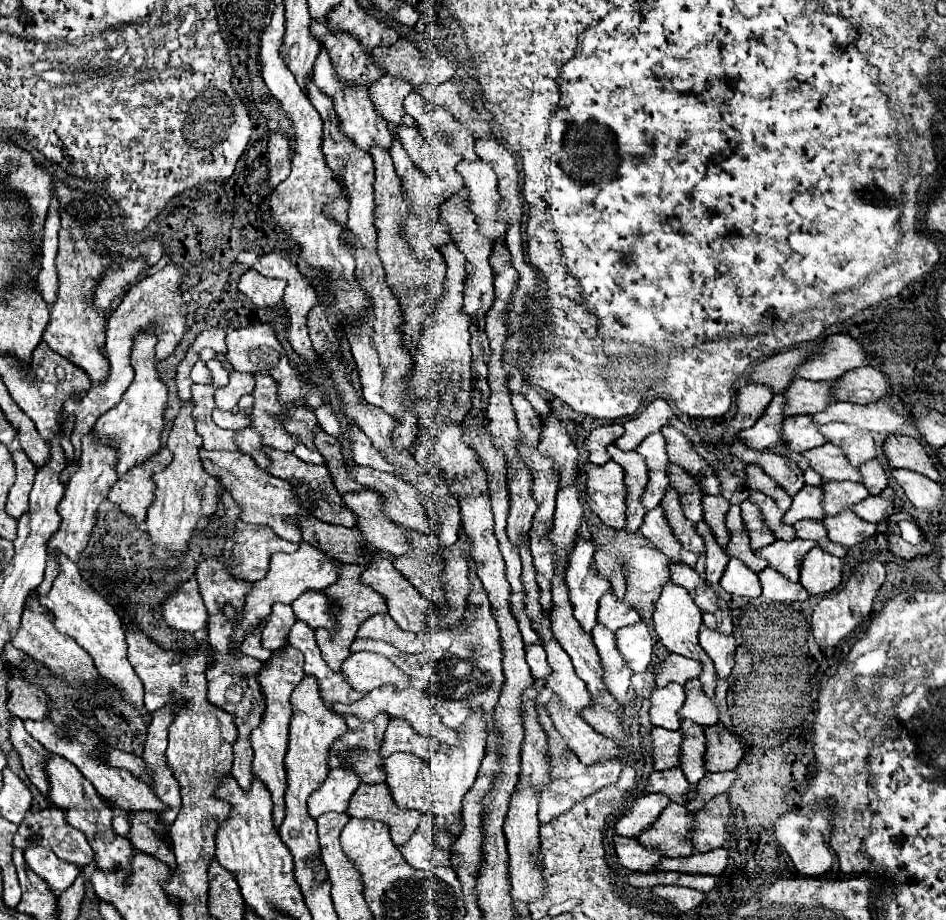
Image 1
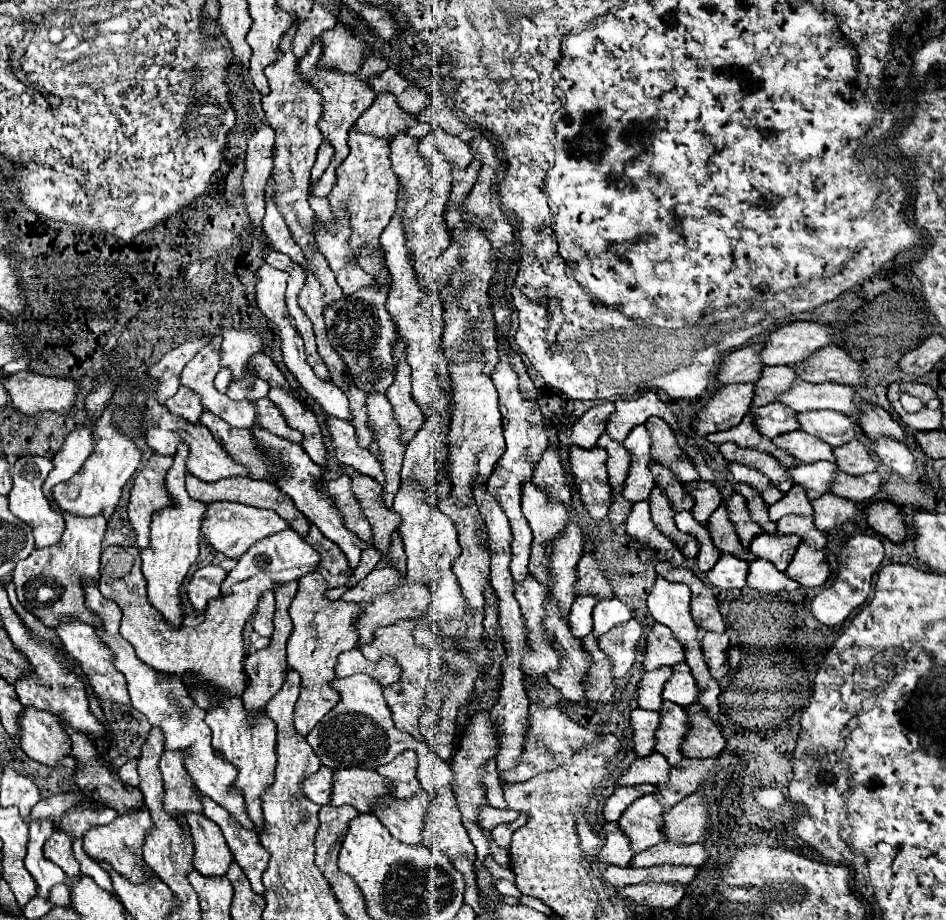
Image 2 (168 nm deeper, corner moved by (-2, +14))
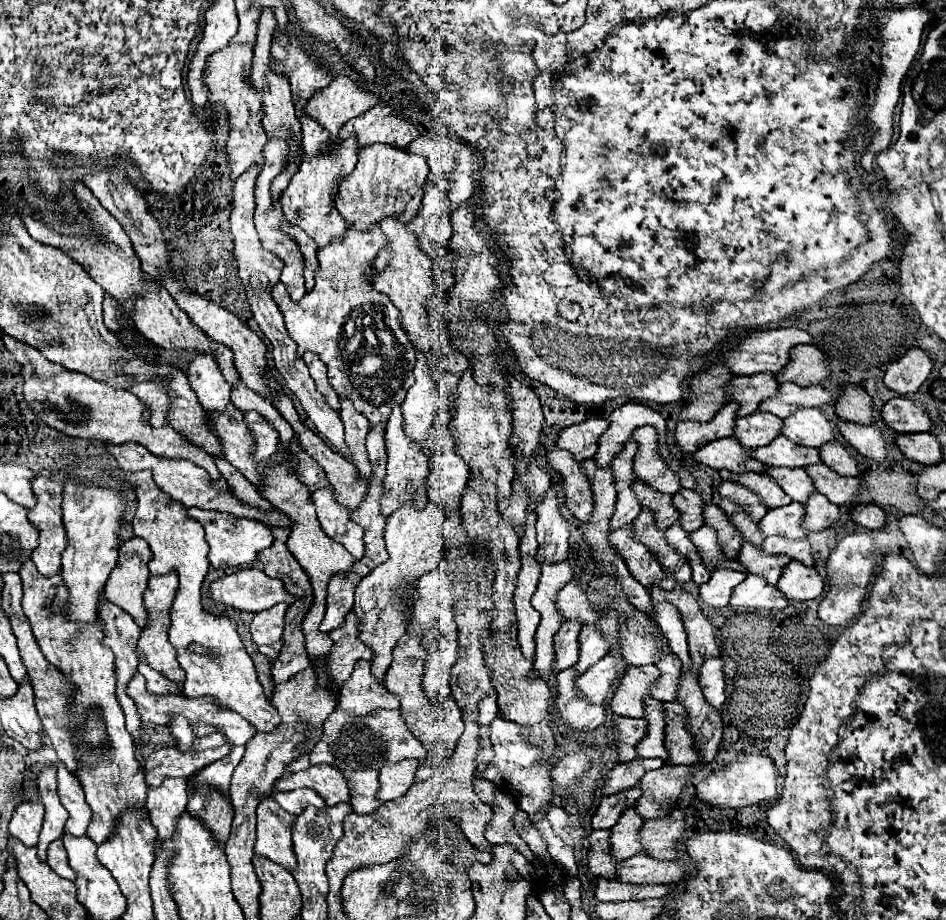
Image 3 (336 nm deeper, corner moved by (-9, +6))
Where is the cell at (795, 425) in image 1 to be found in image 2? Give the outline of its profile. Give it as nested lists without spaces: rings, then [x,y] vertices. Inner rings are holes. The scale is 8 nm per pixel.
[[[772,402],[760,408],[750,408],[750,412],[756,420],[756,430],[760,430],[760,434],[764,434],[766,438],[774,438],[782,432],[792,432],[798,428],[796,412],[780,402]]]

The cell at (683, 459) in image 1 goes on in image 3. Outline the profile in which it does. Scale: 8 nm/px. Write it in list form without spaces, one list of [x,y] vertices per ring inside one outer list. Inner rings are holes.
[[[641,426],[633,432],[631,438],[639,444],[639,452],[635,458],[635,476],[651,484],[653,488],[659,488],[659,492],[679,492],[683,488],[681,478],[661,458],[657,446],[657,430],[653,426]]]

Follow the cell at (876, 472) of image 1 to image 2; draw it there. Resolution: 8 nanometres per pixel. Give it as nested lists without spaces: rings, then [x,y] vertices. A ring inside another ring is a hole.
[[[850,440],[848,444],[834,448],[834,452],[836,452],[836,464],[840,464],[840,470],[846,474],[858,476],[876,470],[876,460],[872,460],[866,446],[858,440]]]

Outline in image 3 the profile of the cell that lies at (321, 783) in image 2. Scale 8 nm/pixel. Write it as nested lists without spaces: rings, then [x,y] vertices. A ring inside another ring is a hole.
[[[299,788],[299,790],[291,790],[291,792],[273,792],[273,796],[279,802],[279,806],[283,810],[287,810],[289,814],[299,814],[307,806],[315,806],[315,808],[327,806],[325,800],[311,788]]]

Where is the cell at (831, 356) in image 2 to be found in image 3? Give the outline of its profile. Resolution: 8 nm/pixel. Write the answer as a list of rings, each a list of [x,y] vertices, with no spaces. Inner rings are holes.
[[[799,346],[791,354],[791,364],[777,374],[777,380],[793,382],[797,386],[815,386],[831,380],[831,368],[827,356],[815,346]]]

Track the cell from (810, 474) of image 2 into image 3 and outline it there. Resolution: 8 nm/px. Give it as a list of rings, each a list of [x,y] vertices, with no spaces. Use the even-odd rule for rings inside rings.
[[[769,468],[767,474],[777,480],[777,484],[793,500],[805,504],[811,494],[815,494],[815,484],[805,468]]]

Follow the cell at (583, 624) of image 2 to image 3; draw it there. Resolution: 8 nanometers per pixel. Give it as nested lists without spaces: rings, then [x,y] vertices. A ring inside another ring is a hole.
[[[567,620],[555,636],[555,672],[573,666],[579,660],[579,634],[583,624],[577,620]]]

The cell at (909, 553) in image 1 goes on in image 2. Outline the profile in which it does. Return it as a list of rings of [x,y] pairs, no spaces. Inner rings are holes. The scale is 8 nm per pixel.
[[[890,500],[872,502],[864,508],[866,522],[882,536],[886,536],[892,542],[902,542],[906,538],[906,528],[902,522],[902,516],[898,508]]]

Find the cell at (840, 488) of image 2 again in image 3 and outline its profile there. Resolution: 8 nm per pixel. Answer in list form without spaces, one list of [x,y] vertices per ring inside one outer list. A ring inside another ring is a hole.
[[[813,464],[811,468],[807,468],[807,472],[811,472],[817,492],[825,494],[833,504],[843,506],[843,504],[853,504],[853,500],[857,500],[861,490],[861,478],[839,476],[825,464]]]

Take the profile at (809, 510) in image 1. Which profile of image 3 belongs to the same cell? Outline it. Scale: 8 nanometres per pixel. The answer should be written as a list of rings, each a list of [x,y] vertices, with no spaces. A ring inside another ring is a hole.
[[[791,502],[789,506],[771,508],[767,516],[759,522],[759,528],[765,536],[781,534],[793,540],[801,540],[807,536],[807,530],[801,526],[805,518],[805,506],[799,502]]]

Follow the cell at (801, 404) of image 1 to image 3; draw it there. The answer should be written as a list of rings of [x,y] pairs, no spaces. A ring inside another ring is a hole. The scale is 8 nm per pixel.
[[[753,374],[753,376],[737,376],[735,384],[731,384],[731,398],[741,404],[739,416],[747,416],[759,410],[759,404],[771,396],[777,396],[779,382],[773,374]]]

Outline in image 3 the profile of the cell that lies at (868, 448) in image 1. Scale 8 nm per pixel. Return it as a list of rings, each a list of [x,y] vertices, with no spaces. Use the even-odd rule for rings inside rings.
[[[803,408],[783,422],[785,426],[781,434],[803,446],[821,448],[827,442],[839,438],[837,426],[831,420],[827,420],[827,416],[821,410],[815,408]]]

